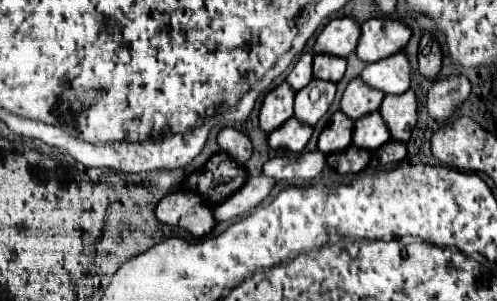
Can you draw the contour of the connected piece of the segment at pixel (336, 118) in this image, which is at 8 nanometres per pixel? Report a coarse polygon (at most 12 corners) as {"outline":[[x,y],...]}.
{"outline":[[341,111],[319,135],[325,155],[351,145],[353,121]]}

